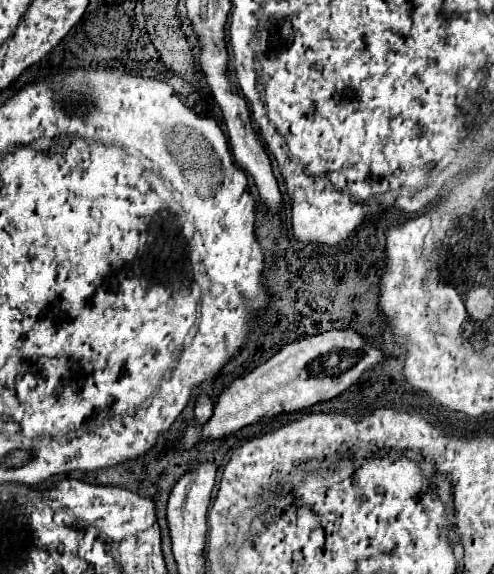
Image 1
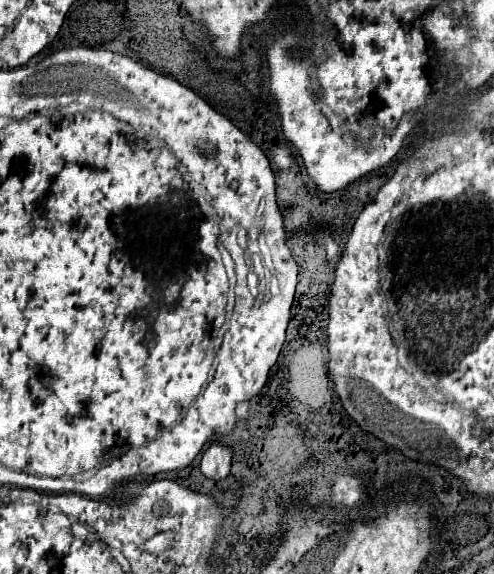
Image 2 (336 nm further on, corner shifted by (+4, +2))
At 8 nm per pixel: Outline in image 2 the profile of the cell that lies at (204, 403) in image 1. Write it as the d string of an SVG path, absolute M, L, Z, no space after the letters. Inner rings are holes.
M210 445L204 455L202 455L202 463L200 469L204 473L204 477L214 479L214 481L222 481L228 477L230 473L230 449L224 445Z

